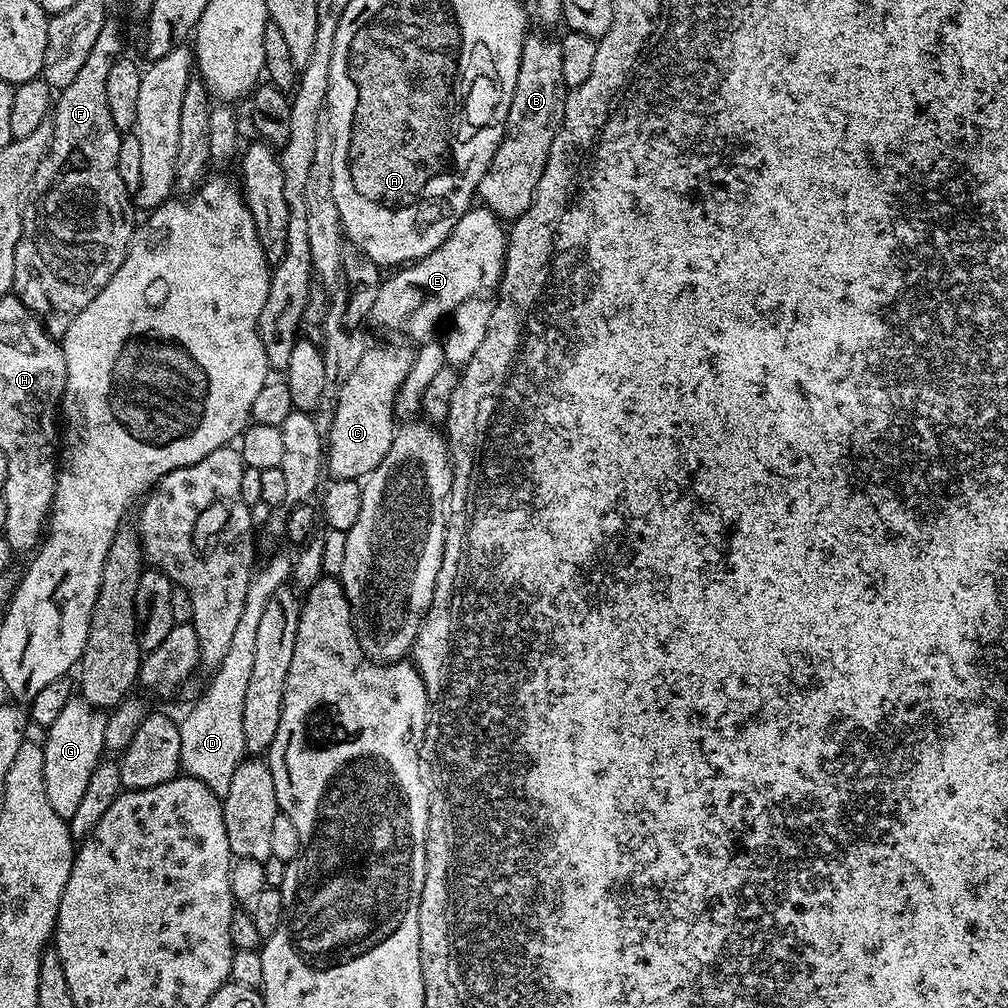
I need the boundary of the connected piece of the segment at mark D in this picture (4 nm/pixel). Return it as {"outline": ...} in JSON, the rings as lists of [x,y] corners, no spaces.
{"outline":[[[276,556],[265,568],[255,569],[250,586],[246,590],[246,606],[242,606],[242,618],[238,618],[238,627],[234,630],[234,638],[230,641],[230,650],[226,652],[226,658],[220,663],[220,667],[211,673],[212,682],[208,689],[201,691],[195,697],[192,709],[185,714],[184,720],[179,721],[180,737],[182,738],[182,750],[180,751],[180,766],[187,775],[198,778],[210,786],[210,790],[223,798],[230,790],[230,782],[234,779],[234,770],[238,770],[241,760],[245,759],[246,734],[242,734],[242,706],[245,706],[246,686],[249,685],[250,676],[253,673],[254,645],[257,639],[258,622],[261,621],[262,612],[266,604],[278,589],[285,587],[292,571],[292,560],[289,557]]]}

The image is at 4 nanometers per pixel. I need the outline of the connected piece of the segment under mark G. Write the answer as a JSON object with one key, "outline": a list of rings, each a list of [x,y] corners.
{"outline":[[[73,698],[46,729],[44,750],[44,781],[46,782],[46,802],[54,809],[58,818],[69,820],[82,803],[82,793],[90,786],[90,774],[94,774],[97,764],[105,753],[106,715],[82,698]]]}

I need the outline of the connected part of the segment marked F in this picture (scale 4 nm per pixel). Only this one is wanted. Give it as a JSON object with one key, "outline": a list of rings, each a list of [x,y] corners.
{"outline":[[[109,18],[74,82],[59,89],[50,113],[52,141],[40,159],[30,185],[32,213],[29,216],[27,213],[20,241],[14,250],[14,295],[44,323],[49,334],[57,338],[66,334],[70,322],[74,322],[74,318],[94,302],[106,282],[114,278],[132,245],[134,200],[118,175],[118,146],[122,132],[114,126],[110,102],[106,102],[106,77],[112,63],[121,59],[123,48],[124,36],[115,19]]]}

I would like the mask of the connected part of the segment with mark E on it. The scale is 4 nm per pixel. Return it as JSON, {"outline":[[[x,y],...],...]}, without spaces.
{"outline":[[[473,206],[468,209],[454,226],[454,230],[442,242],[442,246],[426,254],[421,260],[414,260],[411,264],[401,267],[392,276],[392,280],[385,279],[378,290],[378,298],[374,302],[372,320],[392,332],[401,332],[415,342],[431,340],[437,335],[436,327],[452,315],[452,311],[462,302],[472,296],[487,293],[487,288],[495,289],[499,285],[504,271],[504,253],[506,251],[506,228],[499,216],[495,216],[490,209],[483,206]]]}

